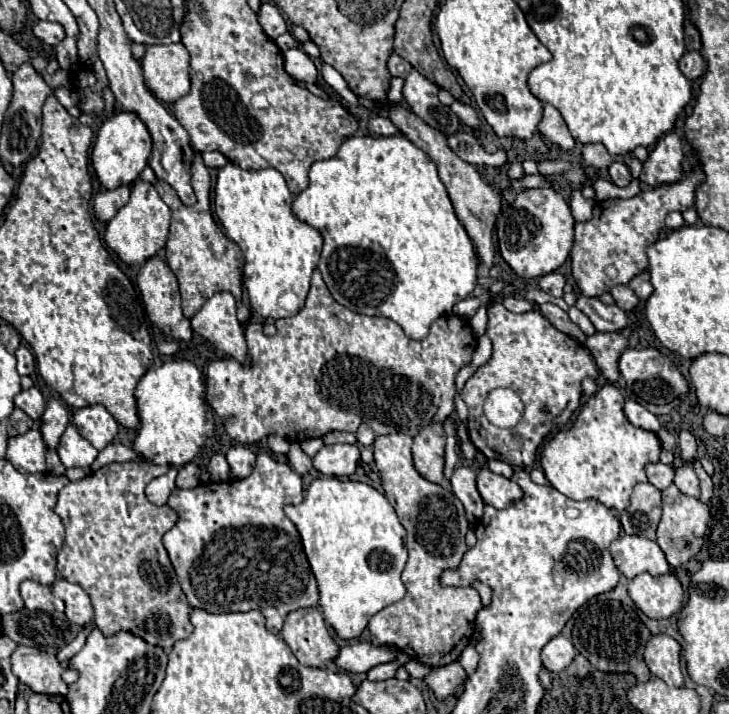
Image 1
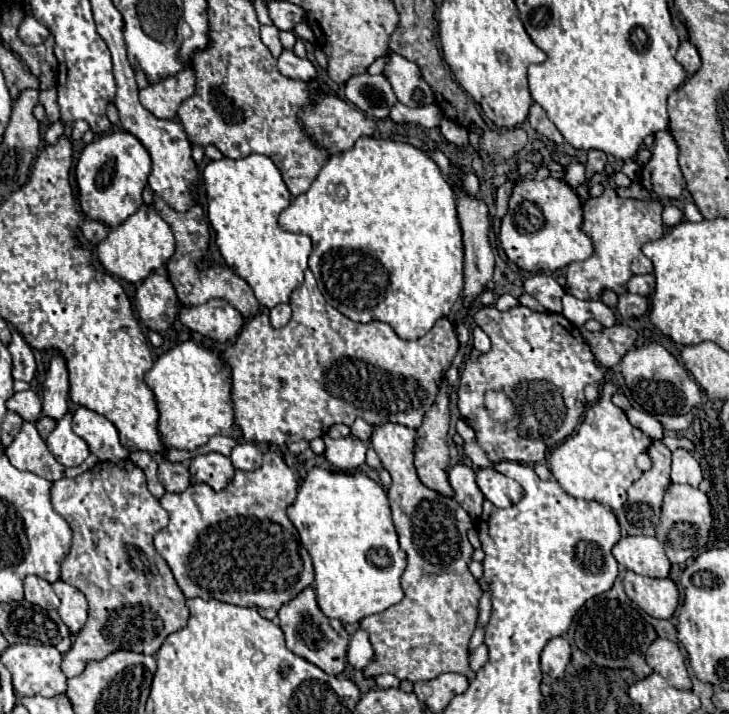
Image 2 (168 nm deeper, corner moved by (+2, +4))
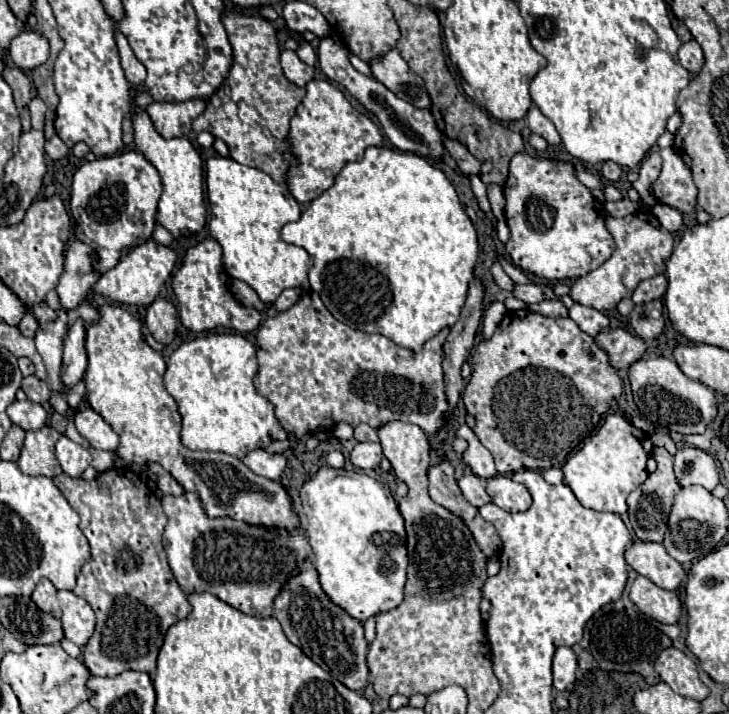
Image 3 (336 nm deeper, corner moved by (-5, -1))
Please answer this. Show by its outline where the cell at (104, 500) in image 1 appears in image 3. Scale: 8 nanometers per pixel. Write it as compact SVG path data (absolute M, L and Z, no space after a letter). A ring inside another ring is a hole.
M108 469L92 481L72 479L68 475L58 475L52 479L62 491L68 503L80 513L80 529L90 541L92 557L88 565L82 567L74 593L88 601L96 613L96 631L86 643L84 665L92 675L114 677L124 671L142 671L148 675L156 673L156 655L164 641L164 633L178 619L188 617L192 611L186 593L176 583L172 569L166 561L162 547L162 533L166 517L162 513L160 499L148 489L148 485L130 469Z

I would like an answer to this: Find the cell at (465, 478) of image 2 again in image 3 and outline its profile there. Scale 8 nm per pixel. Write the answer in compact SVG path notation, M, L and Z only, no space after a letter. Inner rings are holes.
M464 475L458 481L458 487L462 491L462 495L466 497L466 501L474 507L482 507L486 503L490 503L490 495L486 493L486 481L476 477L476 475Z

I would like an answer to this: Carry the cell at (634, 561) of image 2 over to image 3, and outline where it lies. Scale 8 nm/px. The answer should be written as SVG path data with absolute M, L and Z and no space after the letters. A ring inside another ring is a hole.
M636 541L626 549L626 563L640 575L648 577L656 587L674 591L680 587L686 571L672 559L662 543Z

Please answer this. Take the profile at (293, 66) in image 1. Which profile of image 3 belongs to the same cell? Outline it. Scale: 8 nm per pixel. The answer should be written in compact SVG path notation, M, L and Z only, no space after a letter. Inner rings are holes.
M282 51L282 69L286 79L298 87L304 87L314 77L314 69L302 63L296 51Z

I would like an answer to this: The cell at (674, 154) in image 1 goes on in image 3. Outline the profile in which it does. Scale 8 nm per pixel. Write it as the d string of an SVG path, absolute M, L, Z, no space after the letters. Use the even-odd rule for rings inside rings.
M670 147L660 149L660 155L664 167L654 187L656 199L682 213L690 213L696 207L696 197L698 197L698 189L692 181L690 167Z

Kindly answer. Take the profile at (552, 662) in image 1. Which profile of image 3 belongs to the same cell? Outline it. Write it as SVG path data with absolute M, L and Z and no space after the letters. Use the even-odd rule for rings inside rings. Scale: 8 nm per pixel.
M558 647L556 655L554 655L554 665L552 665L552 673L554 673L554 689L556 691L564 691L570 683L576 681L576 655L570 647Z

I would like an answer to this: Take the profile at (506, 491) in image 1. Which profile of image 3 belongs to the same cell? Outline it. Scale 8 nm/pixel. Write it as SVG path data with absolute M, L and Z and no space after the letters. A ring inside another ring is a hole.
M496 475L488 479L486 491L492 497L492 501L506 511L526 511L532 505L532 497L528 489L506 475Z

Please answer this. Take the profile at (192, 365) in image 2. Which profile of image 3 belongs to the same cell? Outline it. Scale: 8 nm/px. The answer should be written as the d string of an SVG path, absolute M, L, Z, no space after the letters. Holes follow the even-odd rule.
M210 333L203 337L197 337L182 343L168 359L168 369L164 375L164 387L168 393L176 399L182 415L182 443L188 449L198 451L222 451L228 455L234 455L238 459L244 459L250 451L264 449L272 441L282 441L288 437L288 431L284 431L282 423L276 419L276 431L274 431L274 407L272 403L262 397L252 379L258 373L258 361L256 361L256 345L252 345L246 337L240 333Z

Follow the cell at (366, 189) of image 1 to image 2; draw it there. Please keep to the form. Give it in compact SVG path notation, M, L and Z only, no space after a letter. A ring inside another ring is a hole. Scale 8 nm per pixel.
M363 136L355 142L353 148L333 154L327 160L327 164L319 170L311 188L307 192L299 194L297 198L293 198L291 204L281 212L279 224L289 232L303 232L303 234L311 236L313 252L309 258L309 268L317 278L317 286L319 286L321 294L333 308L337 308L341 314L345 314L347 318L351 318L355 322L371 322L371 320L387 322L403 340L417 340L417 338L425 336L439 318L449 316L455 300L463 292L463 284L465 284L465 280L463 280L463 242L461 242L461 228L457 222L453 188L449 186L447 178L443 176L443 172L431 158L423 150L419 150L407 142L393 142L393 140L383 140L383 138L375 138L375 136Z

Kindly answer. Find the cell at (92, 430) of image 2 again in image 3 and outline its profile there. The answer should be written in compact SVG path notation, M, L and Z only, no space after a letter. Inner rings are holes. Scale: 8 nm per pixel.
M82 409L76 413L74 417L74 425L76 431L94 447L94 449L102 449L102 451L114 451L118 447L118 435L114 433L114 429L92 409Z

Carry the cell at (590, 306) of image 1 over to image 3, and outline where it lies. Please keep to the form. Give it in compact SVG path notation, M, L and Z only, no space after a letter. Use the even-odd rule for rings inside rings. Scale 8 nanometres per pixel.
M574 303L570 309L570 319L574 319L574 323L588 335L596 337L602 329L608 327L608 317L592 307L584 307Z

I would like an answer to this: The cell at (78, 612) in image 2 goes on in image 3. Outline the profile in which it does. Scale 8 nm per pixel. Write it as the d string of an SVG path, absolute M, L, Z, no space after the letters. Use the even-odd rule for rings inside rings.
M58 591L58 601L62 607L62 629L64 637L74 645L82 647L94 633L94 611L92 607L76 597L72 591Z

